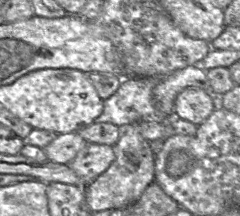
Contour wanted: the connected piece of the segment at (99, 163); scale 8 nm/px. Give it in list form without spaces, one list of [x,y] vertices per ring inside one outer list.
[[[90,143],[67,165],[80,178],[82,185],[88,185],[106,171],[114,160],[112,146]]]

